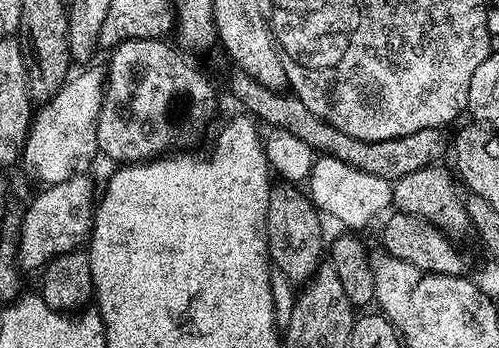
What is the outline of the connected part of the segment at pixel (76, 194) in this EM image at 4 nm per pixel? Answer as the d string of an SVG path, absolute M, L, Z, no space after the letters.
M80 173L66 182L47 185L29 202L28 209L20 220L20 236L18 235L18 263L21 269L41 269L52 258L77 251L91 237L95 194L90 177L91 175Z

